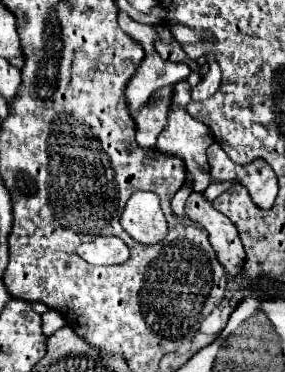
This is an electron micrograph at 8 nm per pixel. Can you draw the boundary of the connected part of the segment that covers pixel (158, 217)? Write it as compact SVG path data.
M135 192L121 214L123 230L139 244L153 246L167 236L167 222L161 212L160 198L154 192Z

